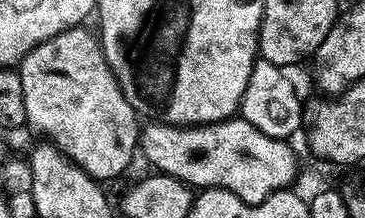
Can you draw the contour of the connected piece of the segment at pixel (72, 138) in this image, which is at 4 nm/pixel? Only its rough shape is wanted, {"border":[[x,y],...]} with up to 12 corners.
{"border":[[89,26],[16,70],[29,130],[93,179],[130,167],[140,116]]}

